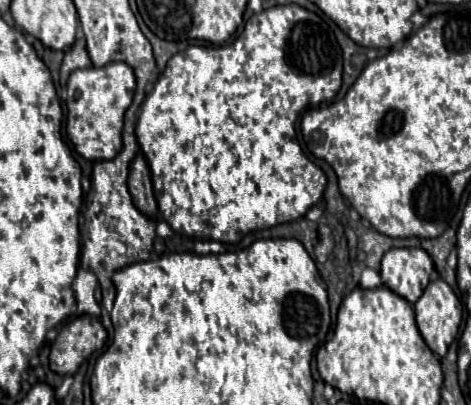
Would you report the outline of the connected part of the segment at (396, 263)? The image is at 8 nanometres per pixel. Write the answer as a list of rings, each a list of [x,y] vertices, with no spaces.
[[[392,248],[384,254],[380,266],[380,278],[386,288],[414,304],[426,284],[434,264],[422,248]]]

